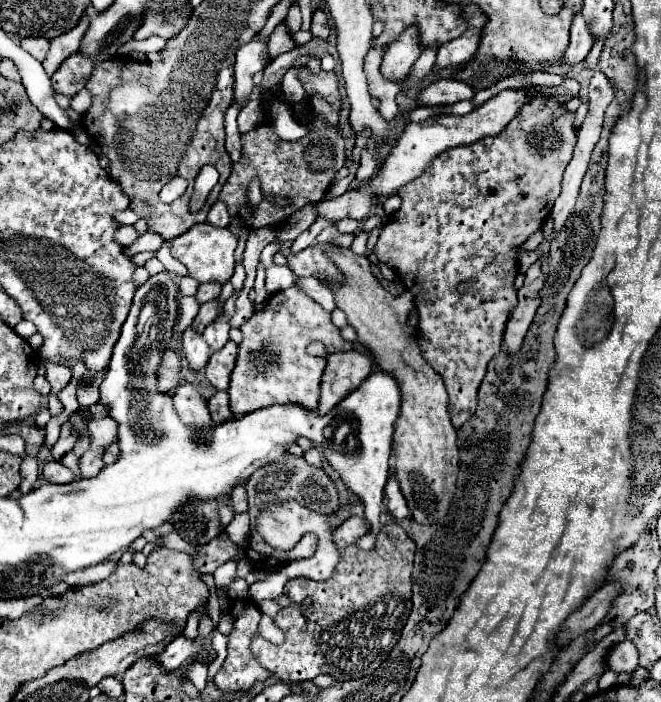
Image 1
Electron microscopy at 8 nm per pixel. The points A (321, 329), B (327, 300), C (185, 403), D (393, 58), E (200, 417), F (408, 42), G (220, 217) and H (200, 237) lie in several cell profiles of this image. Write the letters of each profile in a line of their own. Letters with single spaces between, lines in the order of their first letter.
A
B
C E
D F
G
H

